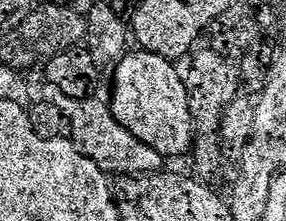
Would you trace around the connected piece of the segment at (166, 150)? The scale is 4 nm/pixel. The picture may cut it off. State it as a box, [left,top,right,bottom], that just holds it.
[111,51,196,158]

